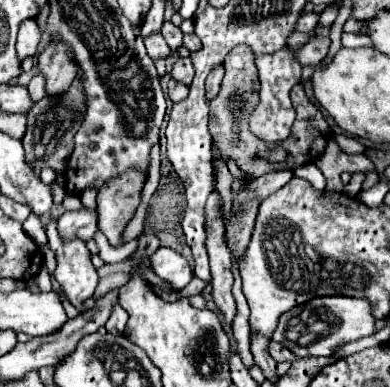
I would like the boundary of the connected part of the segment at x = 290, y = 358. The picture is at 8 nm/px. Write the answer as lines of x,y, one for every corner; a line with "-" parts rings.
270,342
270,356
276,362
294,362
294,354
290,354
290,350
286,350
284,346
280,346
278,342

